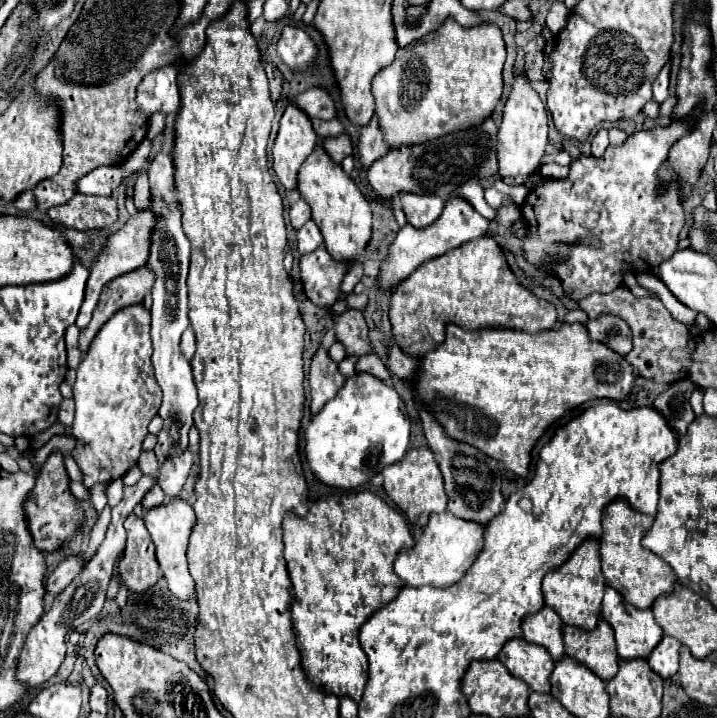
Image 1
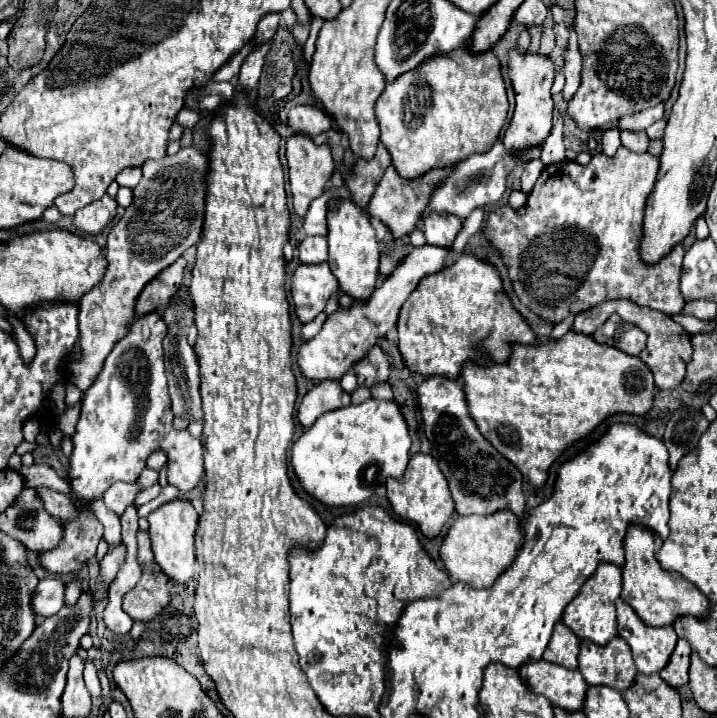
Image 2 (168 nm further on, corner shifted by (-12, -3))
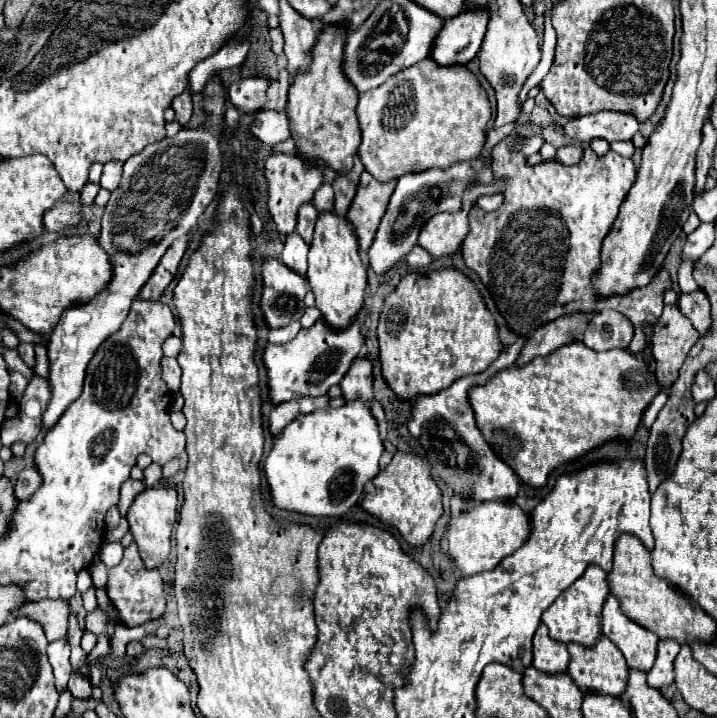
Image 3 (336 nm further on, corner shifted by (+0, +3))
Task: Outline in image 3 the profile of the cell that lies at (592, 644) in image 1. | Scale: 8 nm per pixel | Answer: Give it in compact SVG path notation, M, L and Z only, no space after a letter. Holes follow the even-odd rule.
M600 637L596 645L584 647L580 643L568 643L568 653L570 653L570 665L568 665L568 675L574 679L574 683L580 687L582 693L602 693L602 695L614 695L620 697L626 689L628 681L628 665L624 661L624 655L608 637Z

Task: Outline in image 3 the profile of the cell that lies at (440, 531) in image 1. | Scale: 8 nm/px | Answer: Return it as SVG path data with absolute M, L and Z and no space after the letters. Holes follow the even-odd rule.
M484 501L456 517L450 517L446 529L448 557L464 577L470 577L494 569L504 557L512 555L528 539L528 533L528 515L514 501Z

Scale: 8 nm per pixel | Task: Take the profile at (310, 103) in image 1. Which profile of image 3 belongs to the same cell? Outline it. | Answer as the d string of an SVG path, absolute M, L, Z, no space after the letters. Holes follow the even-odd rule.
M264 109L256 115L250 131L254 137L258 137L266 145L278 145L286 139L290 139L290 121L286 111L274 111L274 109Z

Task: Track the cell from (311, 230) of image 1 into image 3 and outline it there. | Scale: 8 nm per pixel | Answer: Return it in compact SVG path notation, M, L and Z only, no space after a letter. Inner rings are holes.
M290 233L284 243L284 251L280 259L294 271L306 273L306 257L308 257L308 245L298 233Z

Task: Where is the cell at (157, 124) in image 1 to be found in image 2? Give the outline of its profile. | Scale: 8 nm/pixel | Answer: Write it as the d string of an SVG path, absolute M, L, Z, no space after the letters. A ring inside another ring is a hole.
M184 107L184 109L180 111L180 115L176 117L176 123L184 125L184 127L188 127L188 129L192 129L198 121L200 121L200 113L198 113L196 109L190 109L190 107Z

